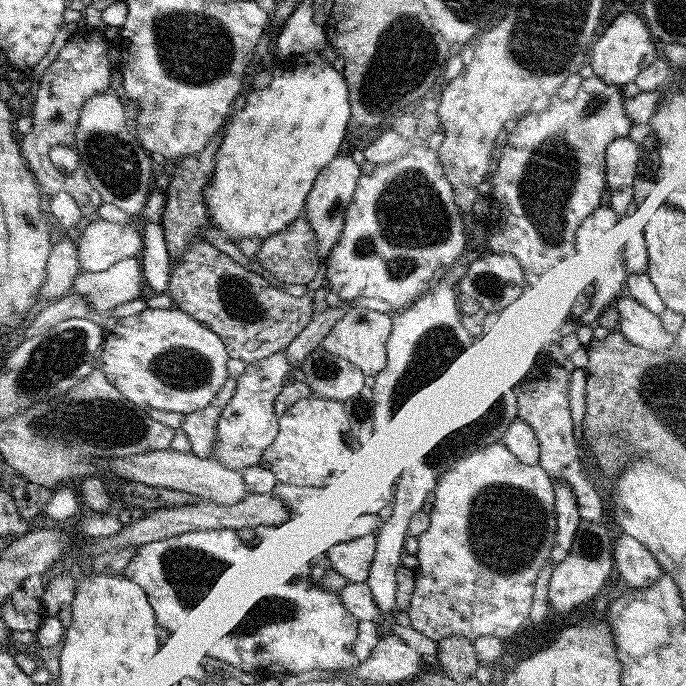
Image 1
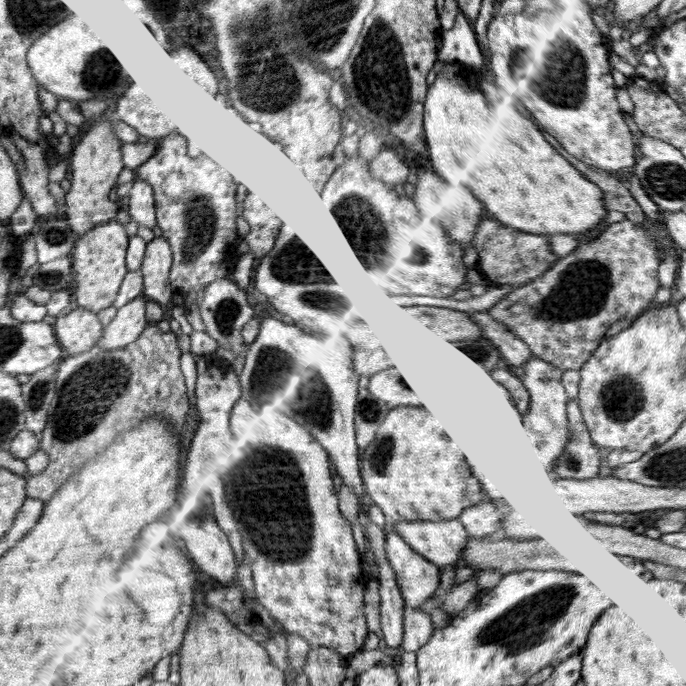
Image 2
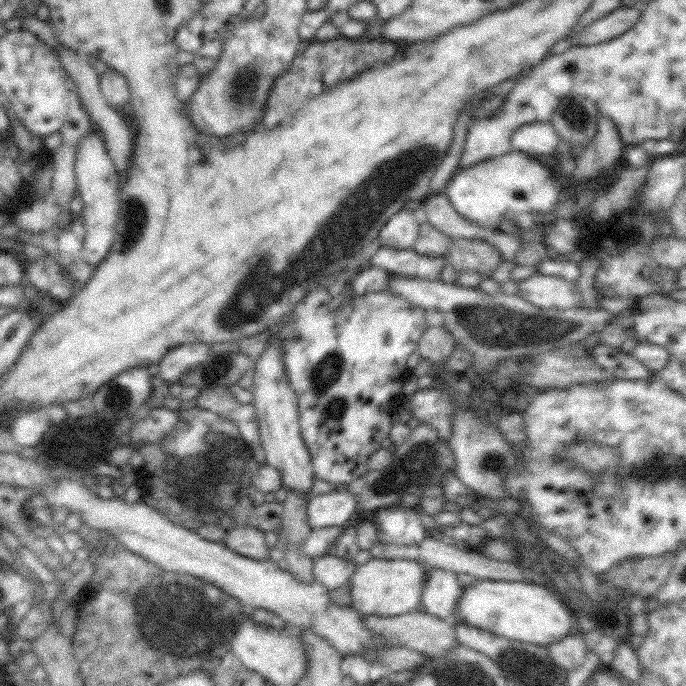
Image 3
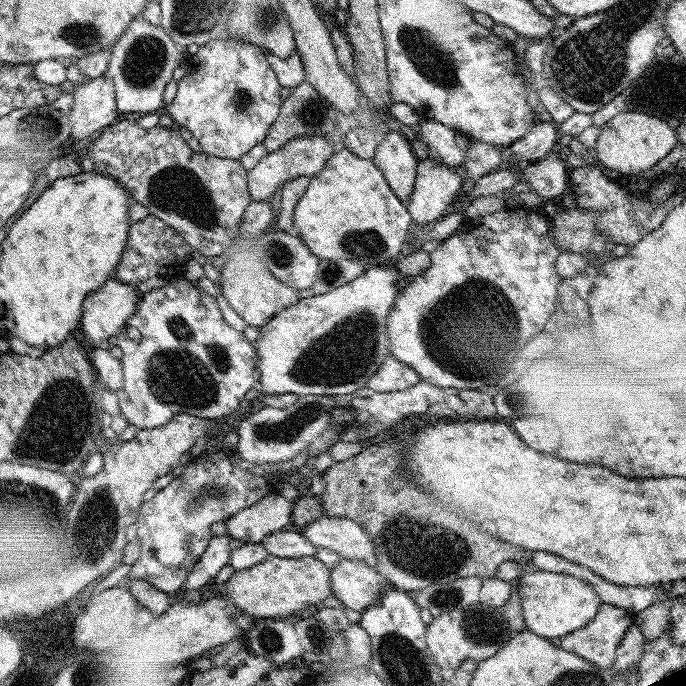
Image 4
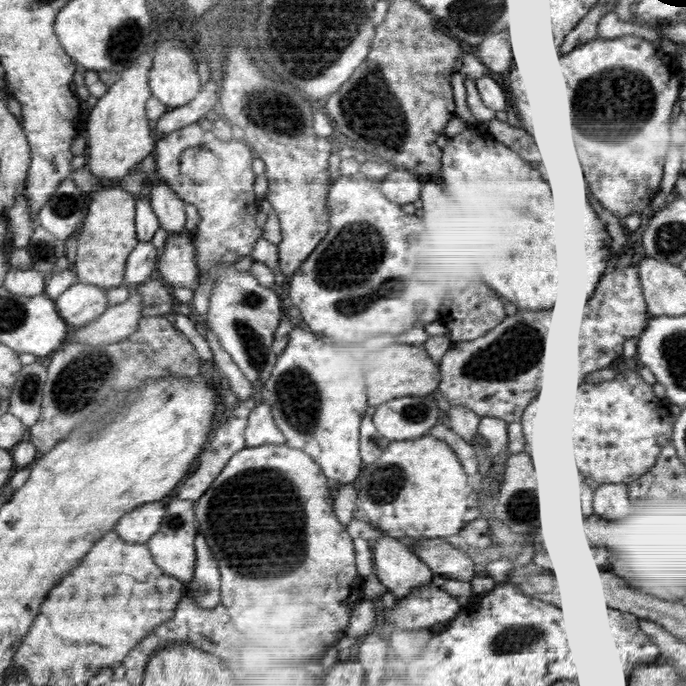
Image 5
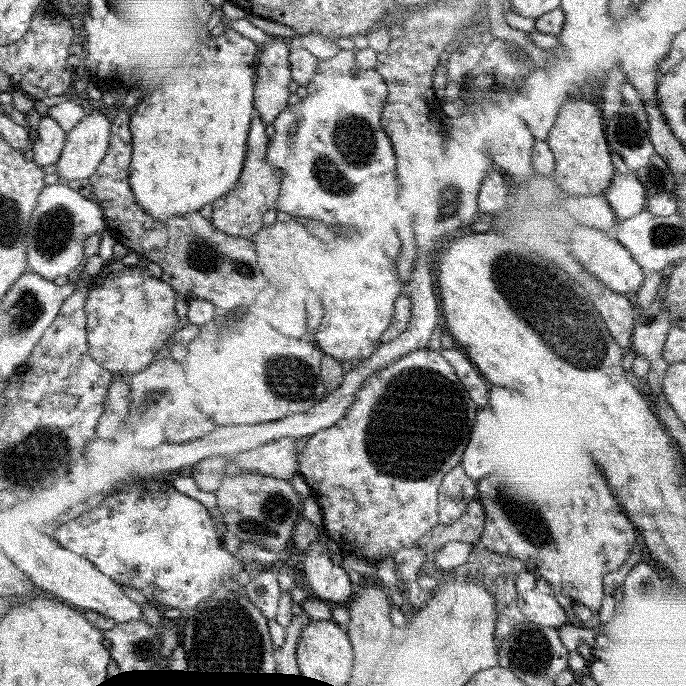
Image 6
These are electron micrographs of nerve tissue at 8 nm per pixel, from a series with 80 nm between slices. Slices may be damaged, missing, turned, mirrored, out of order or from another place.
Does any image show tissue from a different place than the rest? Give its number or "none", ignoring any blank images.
3

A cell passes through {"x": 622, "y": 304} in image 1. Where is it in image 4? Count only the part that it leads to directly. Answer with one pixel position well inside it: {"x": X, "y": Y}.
{"x": 344, "y": 536}

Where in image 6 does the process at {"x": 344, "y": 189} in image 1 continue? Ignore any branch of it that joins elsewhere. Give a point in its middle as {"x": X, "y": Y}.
{"x": 271, "y": 83}

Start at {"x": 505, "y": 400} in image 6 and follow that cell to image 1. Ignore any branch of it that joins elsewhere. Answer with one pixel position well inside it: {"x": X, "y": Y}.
{"x": 633, "y": 561}

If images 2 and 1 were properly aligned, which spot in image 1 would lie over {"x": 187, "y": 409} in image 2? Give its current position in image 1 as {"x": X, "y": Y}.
{"x": 585, "y": 426}

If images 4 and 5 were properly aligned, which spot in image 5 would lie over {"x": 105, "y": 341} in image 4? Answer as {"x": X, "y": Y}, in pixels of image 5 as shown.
{"x": 421, "y": 206}

